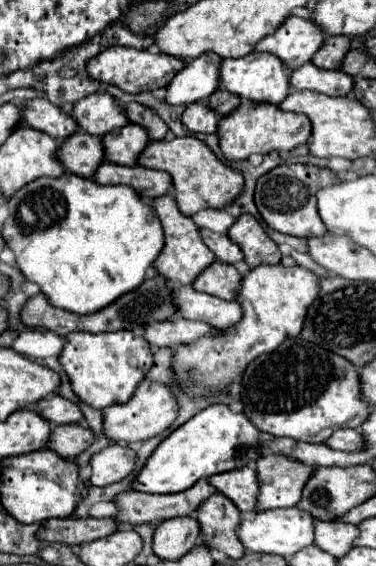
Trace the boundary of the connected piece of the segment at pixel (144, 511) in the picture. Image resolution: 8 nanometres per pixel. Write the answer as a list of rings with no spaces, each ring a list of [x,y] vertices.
[[[206,480],[196,482],[192,490],[184,490],[180,494],[160,496],[128,490],[116,494],[114,498],[114,504],[118,506],[116,522],[136,526],[136,524],[154,524],[178,516],[194,516],[200,502],[204,502],[212,492],[214,488]]]

